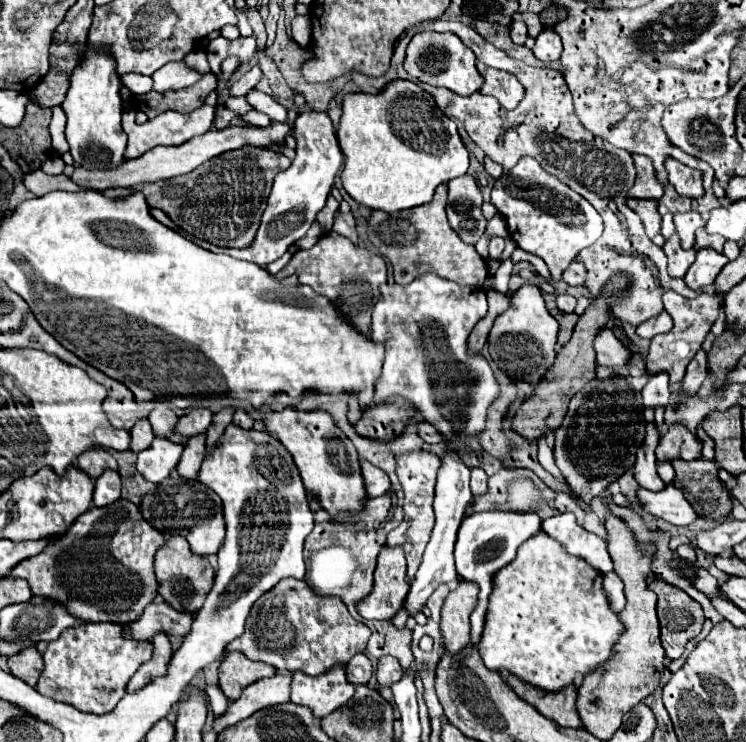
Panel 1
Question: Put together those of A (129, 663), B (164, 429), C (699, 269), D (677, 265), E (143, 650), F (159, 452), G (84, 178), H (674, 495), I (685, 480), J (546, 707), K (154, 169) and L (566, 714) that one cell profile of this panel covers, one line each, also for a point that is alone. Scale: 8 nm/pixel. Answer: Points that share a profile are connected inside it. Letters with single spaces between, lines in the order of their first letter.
A E
B
C
D
F
G K
H
I
J L

